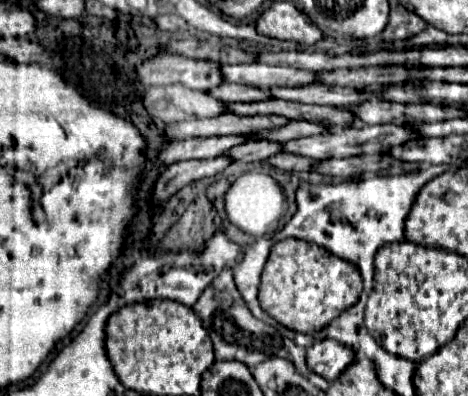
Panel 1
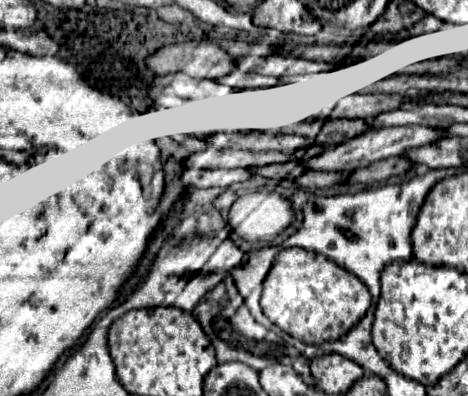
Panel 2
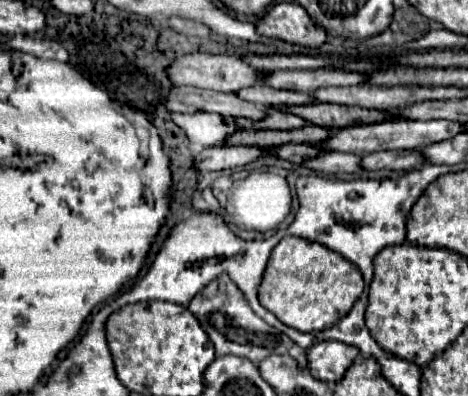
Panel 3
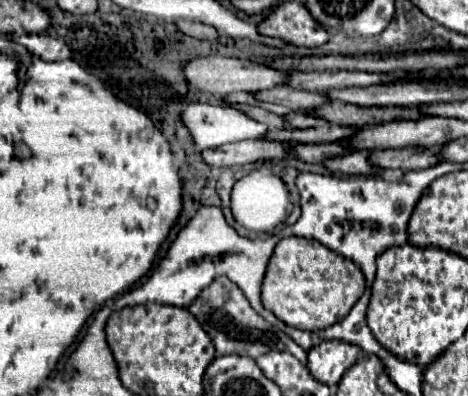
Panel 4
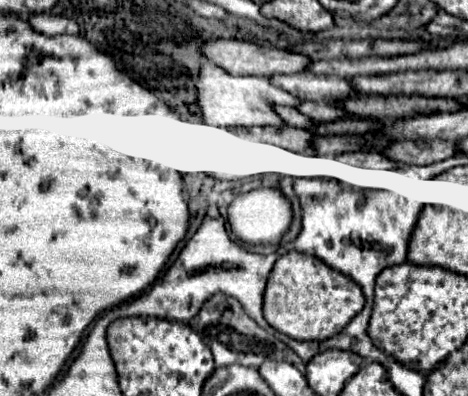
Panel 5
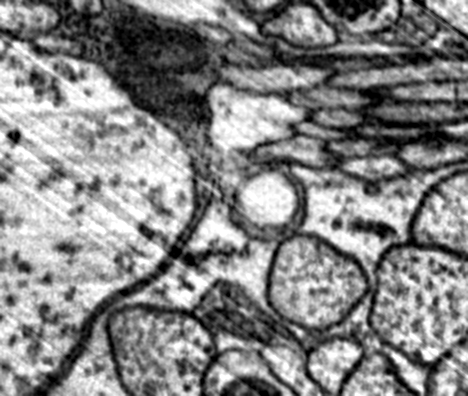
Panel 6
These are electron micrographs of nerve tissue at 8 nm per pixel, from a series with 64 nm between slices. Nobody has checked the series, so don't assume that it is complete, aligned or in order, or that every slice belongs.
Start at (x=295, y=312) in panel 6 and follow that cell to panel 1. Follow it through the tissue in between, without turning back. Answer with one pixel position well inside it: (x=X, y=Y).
(x=303, y=287)

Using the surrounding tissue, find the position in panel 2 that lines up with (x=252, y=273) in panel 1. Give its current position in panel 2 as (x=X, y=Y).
(x=255, y=280)

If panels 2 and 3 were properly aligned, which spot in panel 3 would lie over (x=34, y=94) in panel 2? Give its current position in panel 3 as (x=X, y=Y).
(x=38, y=103)

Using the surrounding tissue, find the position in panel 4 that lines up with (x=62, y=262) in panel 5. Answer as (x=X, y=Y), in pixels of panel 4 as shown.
(x=63, y=252)

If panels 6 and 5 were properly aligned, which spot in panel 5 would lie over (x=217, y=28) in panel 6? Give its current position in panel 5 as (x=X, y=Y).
(x=219, y=7)

